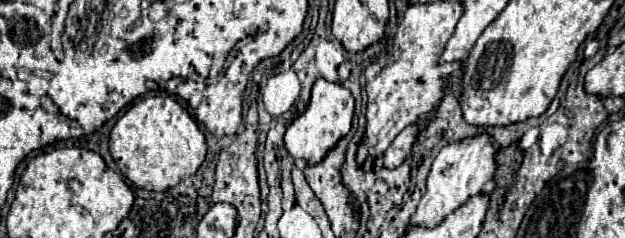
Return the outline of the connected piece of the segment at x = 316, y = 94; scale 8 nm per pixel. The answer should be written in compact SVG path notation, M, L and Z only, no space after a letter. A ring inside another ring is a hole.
M318 78L312 86L312 98L306 112L298 116L284 134L286 150L290 152L292 158L304 158L308 164L320 162L320 158L324 158L324 154L328 154L328 150L332 150L332 146L336 146L338 140L350 132L352 116L354 116L352 92L340 84L332 84L324 78Z

